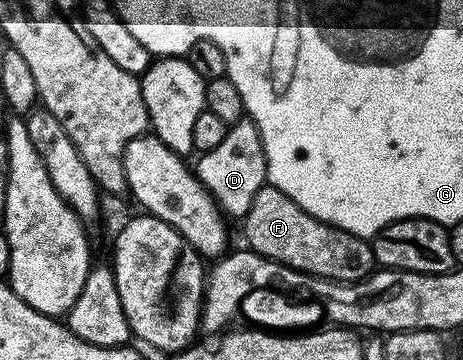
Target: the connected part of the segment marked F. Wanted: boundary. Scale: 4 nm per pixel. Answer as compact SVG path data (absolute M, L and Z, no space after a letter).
M264 187L244 218L246 224L245 242L251 249L277 264L319 276L325 280L353 282L363 280L375 271L373 247L363 237L353 236L331 224L320 222L308 214L288 194L272 187Z

